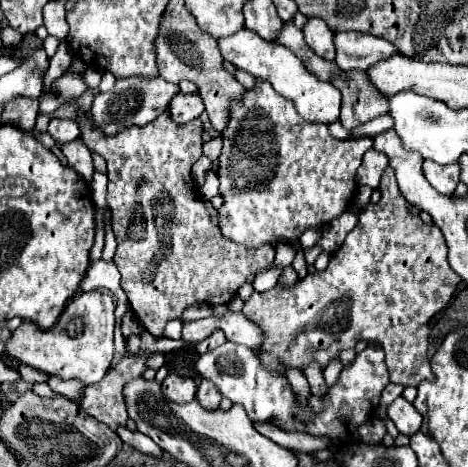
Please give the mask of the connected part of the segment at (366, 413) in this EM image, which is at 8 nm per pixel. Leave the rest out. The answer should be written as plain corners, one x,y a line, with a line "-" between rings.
229,341
223,343
221,347
213,349
211,353
197,357
195,371
201,379
211,381
223,393
223,397
231,399
233,405
241,405
247,411
247,415
251,417
251,421
269,421
271,419
277,427
281,427
285,431
305,431
309,435
329,435
331,437
329,449
337,449
341,445
341,427
345,427
345,431
351,435
349,441
357,439
355,427
359,427
361,423
365,423
371,417
371,413
379,405
381,389
385,389
385,385
389,383
385,355
379,347
373,347
373,345
369,345
365,351
357,353
357,357
353,359
353,363
349,367
343,367
337,385
329,387
327,399
323,403
319,399
311,397
307,409
301,409
295,403
287,377
265,371
259,365
259,359
253,353
253,349
249,349
245,345
235,345

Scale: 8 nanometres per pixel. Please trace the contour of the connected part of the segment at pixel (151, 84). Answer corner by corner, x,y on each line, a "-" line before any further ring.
161,77
157,79
119,79
115,87
107,93
99,93
93,99
93,105
89,109
89,123
93,129
101,129
105,137
111,137
113,133
121,133
133,125
147,125
157,115
161,115
167,107
167,103
177,95
177,85
169,83

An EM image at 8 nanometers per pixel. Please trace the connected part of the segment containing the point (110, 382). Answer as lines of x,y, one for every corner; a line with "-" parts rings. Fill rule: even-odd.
149,355
125,356
117,365
111,366
103,381
87,385
81,397
81,407
85,413
101,423
107,423
111,429
125,425
129,417
123,389
145,371
148,358

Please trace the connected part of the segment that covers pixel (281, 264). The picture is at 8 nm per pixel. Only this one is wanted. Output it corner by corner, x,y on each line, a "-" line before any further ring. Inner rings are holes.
279,243
279,245
277,245
277,255
275,255
275,267
277,267
279,271
283,271
285,267
291,265
293,257
295,257
295,247
293,247
293,245
289,247
287,243

